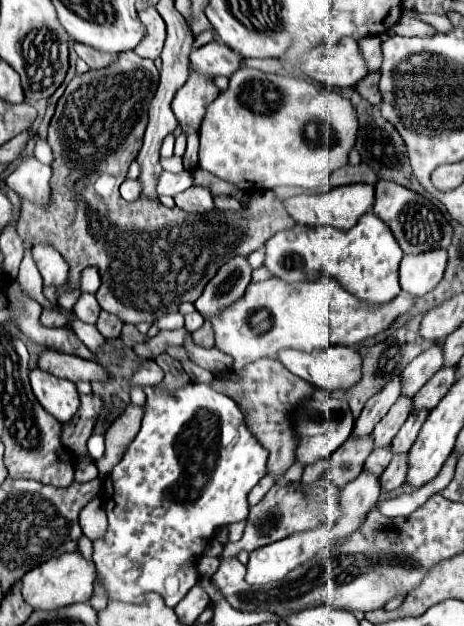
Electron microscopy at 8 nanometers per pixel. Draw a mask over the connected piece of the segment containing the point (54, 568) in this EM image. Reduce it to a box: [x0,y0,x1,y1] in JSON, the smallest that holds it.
[21,552,97,610]

